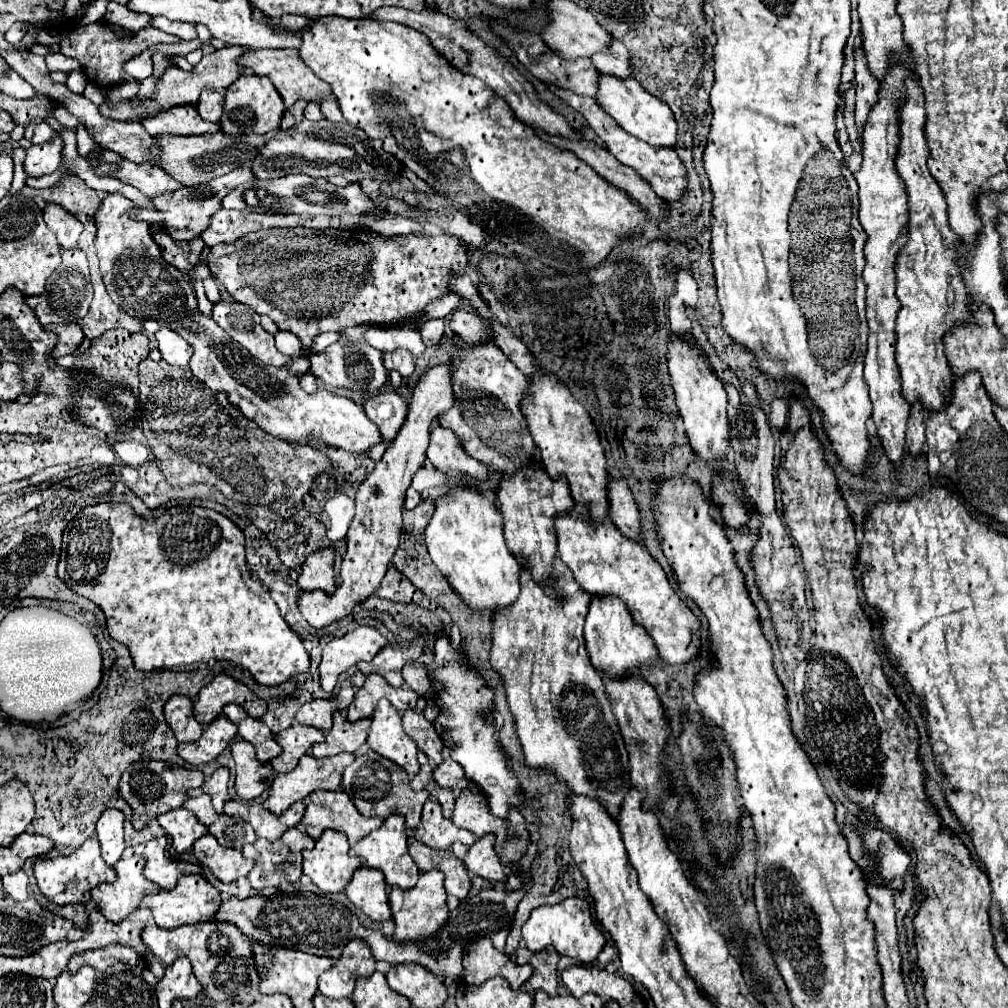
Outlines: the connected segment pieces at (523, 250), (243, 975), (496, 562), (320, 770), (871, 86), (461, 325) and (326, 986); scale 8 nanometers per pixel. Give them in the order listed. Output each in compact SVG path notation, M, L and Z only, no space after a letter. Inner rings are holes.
M283 14L279 28L285 32L297 32L303 40L301 48L299 48L299 56L303 58L303 62L315 72L315 76L319 76L323 82L327 82L339 102L339 108L345 116L345 120L353 126L357 126L359 130L363 130L369 138L379 138L383 142L383 148L397 156L399 162L403 166L407 166L409 170L413 170L421 180L425 180L433 190L437 190L439 194L445 196L447 204L453 206L457 212L465 214L469 220L473 220L475 224L479 224L487 234L491 234L493 238L497 238L499 242L503 242L505 246L509 246L509 250L513 250L519 256L527 256L533 260L539 260L559 272L581 272L581 270L589 270L591 266L597 266L603 258L609 256L611 248L615 246L615 242L633 236L635 232L643 230L645 224L645 214L643 210L631 202L631 198L611 186L605 178L601 178L599 174L595 174L595 170L591 166L587 166L583 160L579 160L573 152L569 150L559 150L553 144L541 140L531 126L527 126L525 122L513 118L513 110L509 108L509 104L497 96L485 82L481 82L479 78L471 76L471 74L463 74L459 70L455 70L455 66L451 66L447 62L447 58L437 52L429 38L423 36L417 30L411 30L409 26L403 24L395 24L395 22L375 22L375 20L347 20L347 18L339 18L339 16L325 16L325 18L315 18L311 22L311 18L303 18L303 16L293 16L293 14Z
M201 922L195 926L179 926L175 930L163 930L155 924L147 924L141 932L143 944L169 966L179 956L187 956L193 966L193 974L205 988L205 996L223 1002L227 998L239 998L243 1006L249 1006L259 996L259 974L255 960L251 958L251 944L245 940L237 926L227 922Z
M459 484L443 498L435 500L435 512L425 528L425 544L433 564L445 574L453 590L475 610L495 610L497 606L509 606L519 596L519 564L507 550L503 538L503 518L497 506L477 488Z
M337 754L337 756L331 756L331 758L313 758L313 756L303 756L297 764L295 770L287 772L287 774L277 774L273 784L271 784L271 790L269 790L269 798L267 798L267 808L273 812L273 814L283 814L293 802L297 800L303 800L305 796L309 796L313 790L339 790L341 788L341 774L343 770L355 760L353 754Z
M863 46L855 48L855 82L857 82L855 120L857 120L859 130L863 130L867 114L875 106L877 92L879 92L879 80L871 74L871 70L867 66L867 58L865 58L865 52L863 52Z
M455 308L453 312L455 314L451 318L451 328L463 342L473 346L473 344L489 340L487 330L483 330L483 322L479 322L479 318L475 318L475 314L467 312L465 308Z
M351 940L341 958L319 976L319 992L327 998L349 998L357 976L371 976L375 972L375 958L363 940Z

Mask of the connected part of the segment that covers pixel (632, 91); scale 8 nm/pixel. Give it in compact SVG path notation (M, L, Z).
M599 76L597 82L597 94L595 100L597 104L623 128L627 130L631 136L637 136L641 140L645 140L651 146L673 146L675 144L675 136L677 136L677 122L673 118L671 108L661 102L659 98L647 94L641 84L633 78L617 78L617 76Z

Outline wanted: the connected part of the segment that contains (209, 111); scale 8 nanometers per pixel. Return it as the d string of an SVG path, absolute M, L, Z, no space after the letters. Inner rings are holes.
M203 90L199 102L197 102L197 110L201 114L203 120L209 122L219 122L221 112L223 112L223 94L217 90Z

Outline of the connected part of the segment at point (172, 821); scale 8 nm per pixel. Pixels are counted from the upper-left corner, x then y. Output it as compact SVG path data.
M185 808L171 810L163 816L159 816L157 820L163 826L163 830L169 834L169 838L171 838L178 853L189 850L197 838L207 834L207 826L201 824L199 818Z

